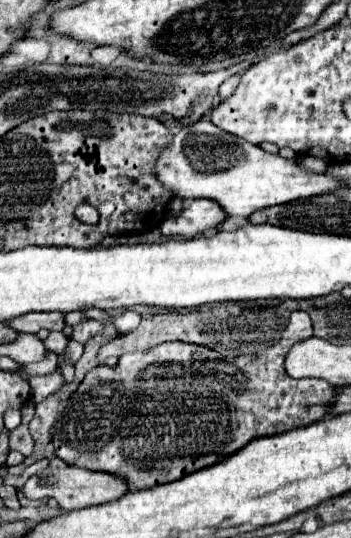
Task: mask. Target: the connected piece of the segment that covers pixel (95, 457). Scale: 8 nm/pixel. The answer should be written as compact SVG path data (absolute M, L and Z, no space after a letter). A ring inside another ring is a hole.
M297 310L291 314L283 338L259 356L239 356L221 360L219 354L207 346L187 342L165 342L145 352L125 354L123 358L119 358L115 368L97 366L87 372L85 380L69 396L61 418L53 426L51 442L55 448L55 456L71 466L121 474L129 480L129 488L133 492L179 480L195 470L221 462L253 438L273 436L293 428L309 426L327 414L329 400L335 396L333 386L325 380L295 380L283 370L285 352L293 344L309 336L313 336L311 318L305 312ZM111 370L123 376L121 382L99 380L101 374Z

